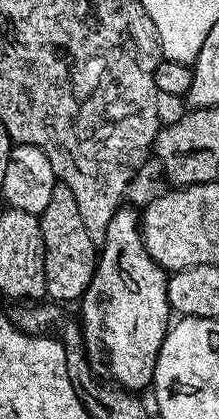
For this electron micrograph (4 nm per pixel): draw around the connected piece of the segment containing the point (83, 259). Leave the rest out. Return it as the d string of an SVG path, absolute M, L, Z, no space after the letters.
M55 185L52 189L52 201L48 201L48 209L44 209L41 215L42 236L46 246L44 257L44 273L46 274L46 293L52 300L59 299L62 303L70 303L81 300L82 294L88 289L88 285L94 276L94 268L98 266L96 244L92 237L88 237L88 229L84 229L84 220L80 217L80 205L76 205L76 197L72 197L72 189L61 185Z

